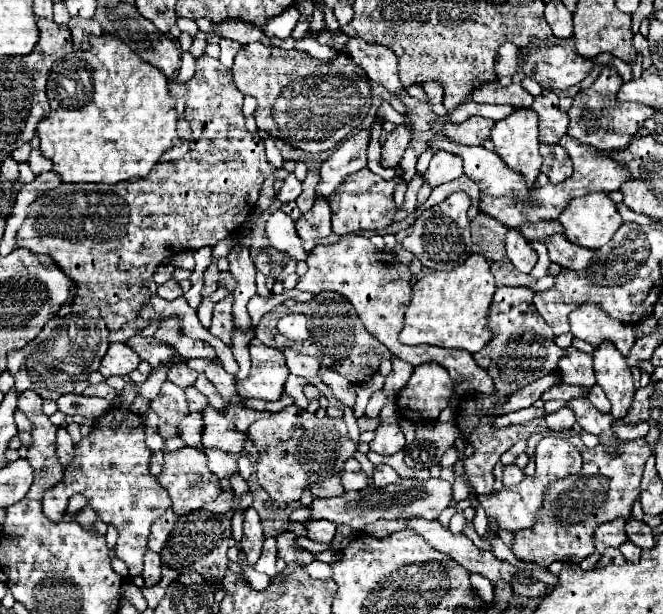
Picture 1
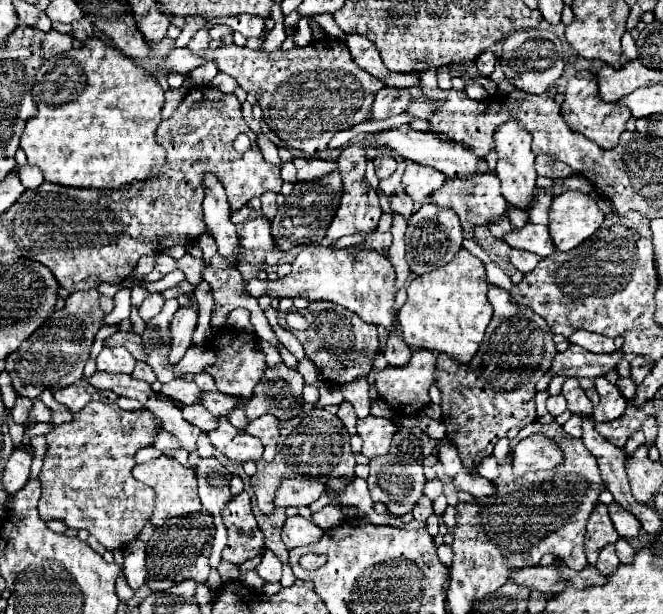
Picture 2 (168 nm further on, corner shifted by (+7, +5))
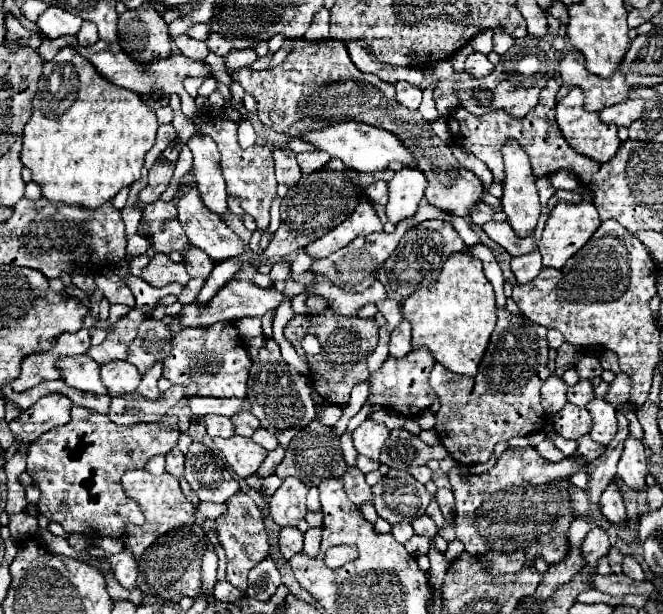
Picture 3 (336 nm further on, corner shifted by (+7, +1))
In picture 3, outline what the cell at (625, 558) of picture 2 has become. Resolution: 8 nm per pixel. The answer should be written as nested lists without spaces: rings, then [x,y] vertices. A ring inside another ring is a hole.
[[[626,555],[626,557],[624,557],[622,573],[628,575],[628,577],[632,577],[632,579],[646,579],[646,577],[644,577],[644,569],[642,569],[642,565],[640,565],[638,559],[632,557],[632,555]]]

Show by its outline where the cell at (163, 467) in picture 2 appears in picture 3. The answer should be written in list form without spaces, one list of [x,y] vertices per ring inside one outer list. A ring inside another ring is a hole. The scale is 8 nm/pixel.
[[[144,469],[128,471],[122,477],[122,485],[124,485],[126,495],[140,503],[140,509],[144,511],[144,517],[146,517],[146,523],[142,527],[128,525],[128,529],[126,529],[124,537],[122,537],[124,545],[132,549],[134,557],[140,557],[146,551],[146,547],[152,545],[154,539],[168,533],[170,529],[176,529],[176,527],[182,527],[182,525],[192,525],[196,521],[196,509],[184,497],[180,481],[176,477],[172,477],[170,473],[164,473],[164,475],[156,477],[156,475],[148,473],[148,471],[144,471]]]

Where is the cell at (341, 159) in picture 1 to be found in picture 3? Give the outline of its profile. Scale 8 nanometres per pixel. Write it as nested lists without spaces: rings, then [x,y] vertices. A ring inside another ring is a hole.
[[[400,81],[394,87],[396,87],[396,101],[400,101],[400,105],[416,111],[422,101],[422,89],[418,89],[406,81]]]

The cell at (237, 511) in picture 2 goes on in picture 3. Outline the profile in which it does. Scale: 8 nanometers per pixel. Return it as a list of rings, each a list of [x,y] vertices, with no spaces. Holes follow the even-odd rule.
[[[238,491],[236,495],[230,497],[230,501],[226,503],[228,509],[216,519],[218,521],[218,537],[220,537],[220,545],[226,551],[226,561],[228,561],[228,569],[226,569],[226,581],[232,583],[234,587],[238,587],[240,591],[246,591],[246,577],[248,571],[252,567],[256,567],[264,557],[268,557],[268,535],[264,531],[264,523],[262,523],[262,513],[256,507],[256,503],[242,491]]]

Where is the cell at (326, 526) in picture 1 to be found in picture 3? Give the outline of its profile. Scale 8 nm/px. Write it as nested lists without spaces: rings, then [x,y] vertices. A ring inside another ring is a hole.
[[[284,527],[280,529],[280,537],[278,537],[278,545],[280,545],[280,551],[286,559],[290,559],[292,555],[300,553],[302,551],[302,541],[304,541],[304,535],[298,527]]]

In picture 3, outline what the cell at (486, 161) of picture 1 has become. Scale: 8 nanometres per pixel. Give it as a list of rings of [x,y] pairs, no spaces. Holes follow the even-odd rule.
[[[358,121],[338,123],[332,127],[324,127],[322,131],[308,131],[304,135],[304,139],[314,143],[316,147],[320,147],[322,151],[326,151],[330,157],[342,159],[346,167],[356,169],[356,171],[372,171],[374,173],[374,171],[386,169],[392,161],[400,161],[404,165],[412,165],[412,161],[414,161],[412,153],[408,153],[408,147],[402,145],[402,141],[392,131],[384,131],[380,127],[364,125]]]

